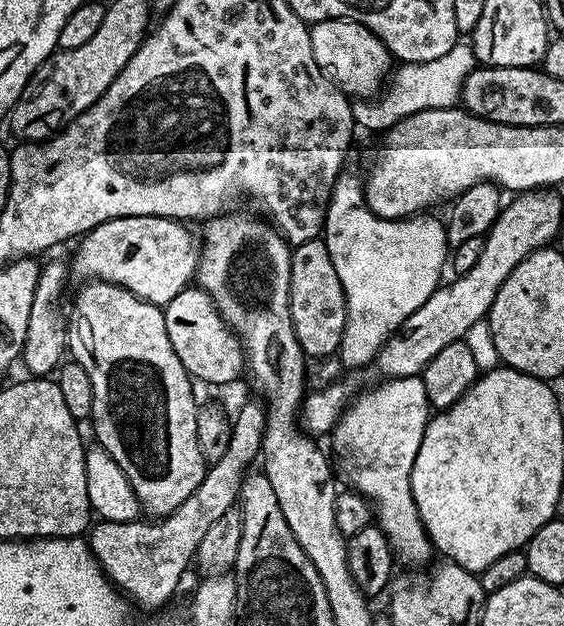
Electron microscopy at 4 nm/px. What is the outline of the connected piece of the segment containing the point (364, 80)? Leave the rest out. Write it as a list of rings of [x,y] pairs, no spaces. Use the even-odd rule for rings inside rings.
[[[320,20],[310,25],[317,66],[351,98],[371,98],[384,87],[393,57],[383,42],[356,20]],[[384,75],[384,76],[383,76]]]

